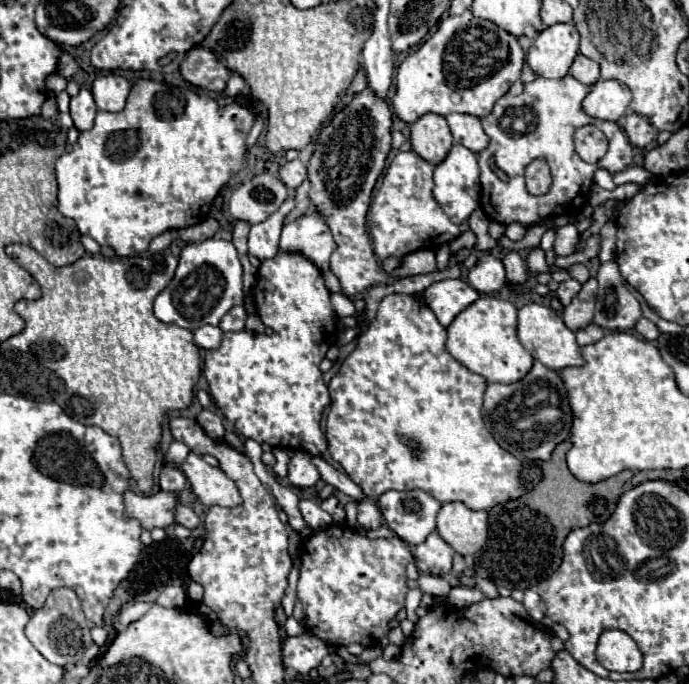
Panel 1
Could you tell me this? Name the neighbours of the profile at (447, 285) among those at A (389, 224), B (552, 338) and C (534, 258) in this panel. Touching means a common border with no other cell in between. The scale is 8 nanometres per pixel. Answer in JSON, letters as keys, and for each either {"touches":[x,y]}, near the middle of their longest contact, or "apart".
{"A":"apart","B":"apart","C":"apart"}

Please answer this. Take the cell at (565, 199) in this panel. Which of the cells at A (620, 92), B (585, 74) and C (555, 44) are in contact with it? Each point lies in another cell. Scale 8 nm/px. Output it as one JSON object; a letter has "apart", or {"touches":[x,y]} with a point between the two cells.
{"A":{"touches":[592,116]},"B":{"touches":[579,80]},"C":{"touches":[552,78]}}

